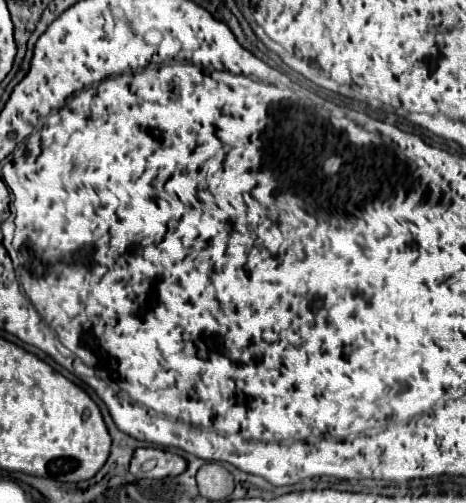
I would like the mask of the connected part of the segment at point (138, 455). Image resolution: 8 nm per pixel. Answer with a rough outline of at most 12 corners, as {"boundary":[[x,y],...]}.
{"boundary":[[141,447],[133,453],[137,479],[177,477],[187,459],[177,453]]}

